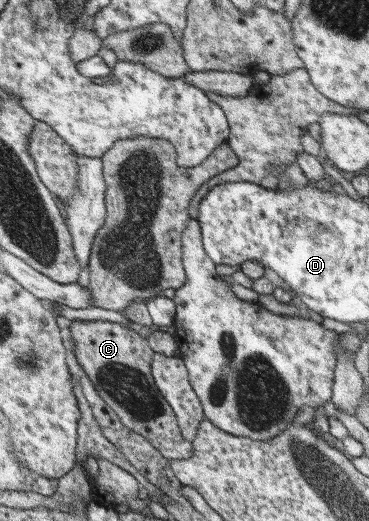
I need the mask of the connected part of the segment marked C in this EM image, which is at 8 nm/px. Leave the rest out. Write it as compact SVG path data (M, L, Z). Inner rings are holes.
M73 320L67 324L67 337L69 337L72 341L72 349L77 364L81 367L82 371L85 373L85 376L88 377L89 381L94 385L96 393L104 401L105 405L108 405L116 413L115 415L117 416L117 419L119 419L119 422L124 427L131 429L131 431L136 432L138 435L141 435L143 438L145 438L165 459L168 459L169 461L172 459L189 459L192 453L191 442L180 435L179 425L176 424L176 417L172 411L172 408L170 407L169 403L167 403L157 391L156 383L152 380L152 367L149 367L149 364L152 363L154 352L149 347L147 340L143 337L140 337L136 332L133 332L133 330L127 328L127 326L109 321Z

